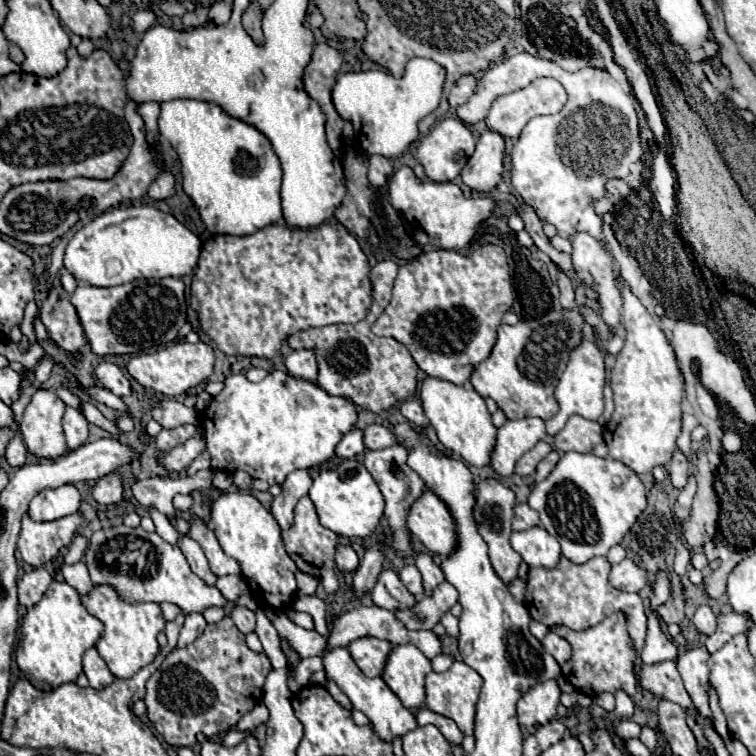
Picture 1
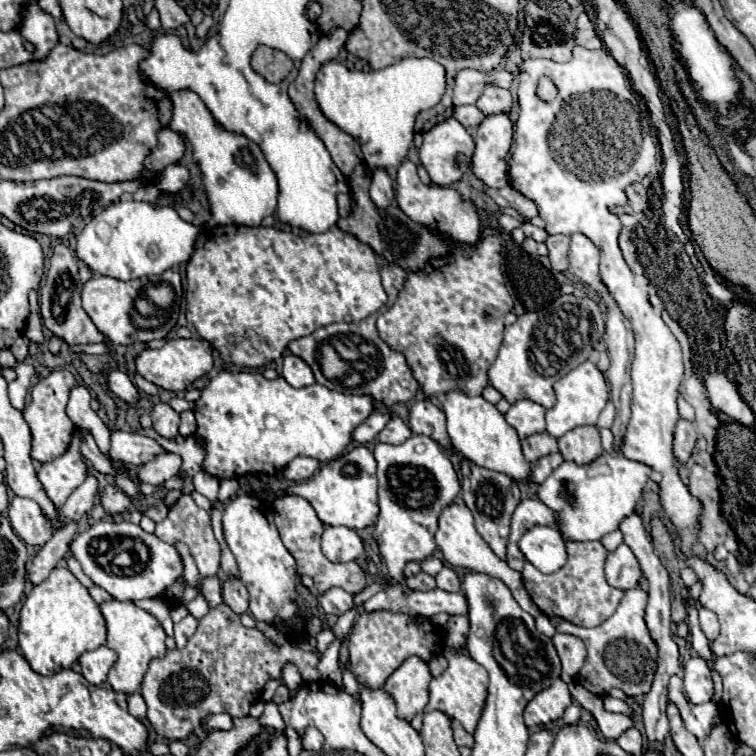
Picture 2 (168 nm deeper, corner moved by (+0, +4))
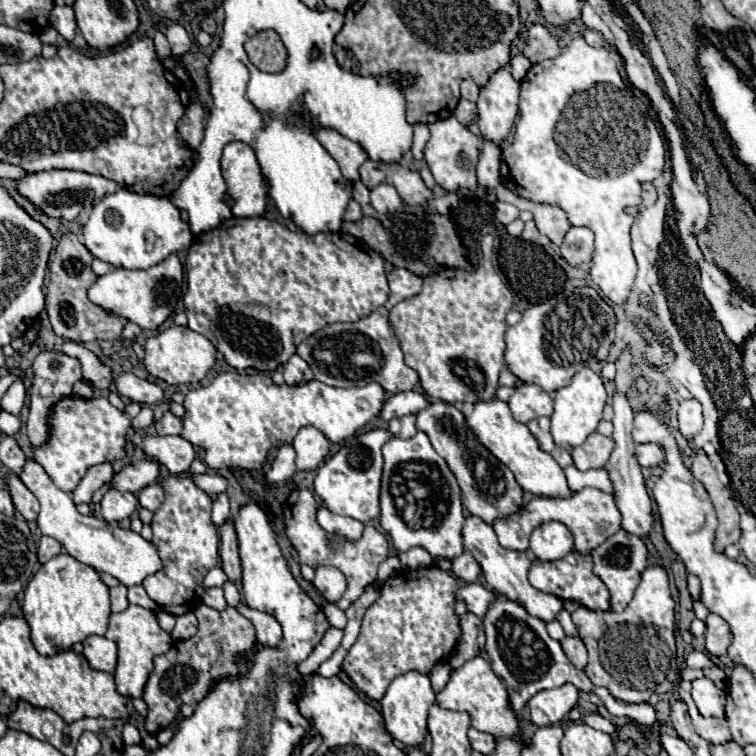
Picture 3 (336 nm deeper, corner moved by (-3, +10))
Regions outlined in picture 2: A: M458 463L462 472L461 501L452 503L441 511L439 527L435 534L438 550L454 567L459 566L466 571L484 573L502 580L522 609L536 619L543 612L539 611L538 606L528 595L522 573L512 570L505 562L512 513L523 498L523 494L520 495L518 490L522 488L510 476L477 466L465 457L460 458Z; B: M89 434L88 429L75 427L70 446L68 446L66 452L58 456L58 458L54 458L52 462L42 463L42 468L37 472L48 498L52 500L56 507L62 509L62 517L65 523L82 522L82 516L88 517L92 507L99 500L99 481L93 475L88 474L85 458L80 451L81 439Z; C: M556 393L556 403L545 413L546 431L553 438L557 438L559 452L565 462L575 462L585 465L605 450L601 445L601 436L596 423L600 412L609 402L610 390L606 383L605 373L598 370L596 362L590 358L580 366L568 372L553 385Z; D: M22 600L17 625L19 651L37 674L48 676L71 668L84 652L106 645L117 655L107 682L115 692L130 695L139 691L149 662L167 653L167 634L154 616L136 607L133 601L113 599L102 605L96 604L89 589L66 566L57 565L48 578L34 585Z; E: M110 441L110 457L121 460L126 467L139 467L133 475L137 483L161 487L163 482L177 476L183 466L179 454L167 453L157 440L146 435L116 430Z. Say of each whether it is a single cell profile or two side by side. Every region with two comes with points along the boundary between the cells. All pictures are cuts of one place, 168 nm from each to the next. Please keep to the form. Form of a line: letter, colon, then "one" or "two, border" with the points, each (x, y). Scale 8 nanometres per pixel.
A: two, border (461, 501), (473, 518), (475, 530), (490, 549), (504, 561)
B: two, border (89, 475), (65, 499), (62, 508)
C: two, border (594, 425), (578, 425), (557, 439)
D: two, border (100, 605), (99, 610), (103, 615), (106, 627), (106, 644)
E: two, border (166, 453), (159, 453), (138, 466)

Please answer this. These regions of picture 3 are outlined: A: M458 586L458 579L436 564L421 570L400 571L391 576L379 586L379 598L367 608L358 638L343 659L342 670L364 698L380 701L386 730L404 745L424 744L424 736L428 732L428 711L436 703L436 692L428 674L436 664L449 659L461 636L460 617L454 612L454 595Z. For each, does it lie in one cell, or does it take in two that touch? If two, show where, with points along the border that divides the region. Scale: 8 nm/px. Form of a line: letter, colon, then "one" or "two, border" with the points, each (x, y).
A: two, border (427, 674), (414, 668), (400, 672), (387, 685), (380, 700)

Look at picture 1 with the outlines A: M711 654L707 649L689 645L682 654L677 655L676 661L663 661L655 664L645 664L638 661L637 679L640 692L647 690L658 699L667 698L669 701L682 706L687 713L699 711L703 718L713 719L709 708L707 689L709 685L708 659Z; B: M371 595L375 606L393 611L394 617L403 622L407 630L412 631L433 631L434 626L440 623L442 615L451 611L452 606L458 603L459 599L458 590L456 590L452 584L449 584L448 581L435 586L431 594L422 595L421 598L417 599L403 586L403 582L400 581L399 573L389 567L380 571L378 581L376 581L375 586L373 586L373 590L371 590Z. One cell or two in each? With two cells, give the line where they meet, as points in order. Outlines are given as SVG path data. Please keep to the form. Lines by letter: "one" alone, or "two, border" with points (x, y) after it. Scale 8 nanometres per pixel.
A: two, border (675, 661), (674, 663), (681, 677), (683, 688), (696, 709)
B: two, border (416, 598), (410, 607), (392, 610)

